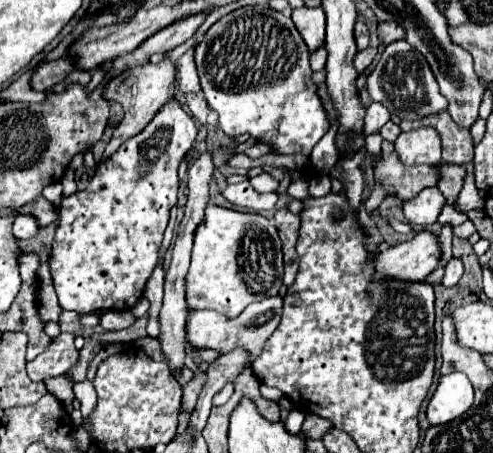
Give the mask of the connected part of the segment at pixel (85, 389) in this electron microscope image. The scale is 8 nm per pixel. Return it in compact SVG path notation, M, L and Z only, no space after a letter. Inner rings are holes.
M80 382L80 384L74 384L74 394L76 394L76 398L82 402L82 416L84 416L84 420L90 416L90 412L94 410L94 406L96 406L96 390L94 390L94 386L92 386L92 382Z

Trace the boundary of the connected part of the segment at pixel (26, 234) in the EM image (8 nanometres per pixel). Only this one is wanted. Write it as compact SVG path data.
M18 214L18 216L16 216L16 220L14 220L14 226L12 226L12 234L14 234L18 240L34 238L34 236L38 234L38 224L36 224L36 218Z

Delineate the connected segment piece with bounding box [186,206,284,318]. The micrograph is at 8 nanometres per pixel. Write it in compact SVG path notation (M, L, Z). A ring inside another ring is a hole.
M208 206L206 216L202 224L196 230L194 236L194 250L192 250L192 262L190 270L186 276L186 296L188 296L188 306L194 310L216 310L224 312L230 318L236 318L248 304L264 298L264 296L274 296L278 294L278 288L282 286L282 246L276 234L276 228L270 226L270 220L258 214L244 214L220 206ZM260 226L270 238L272 238L272 260L268 262L270 266L270 278L266 282L266 290L254 292L248 288L244 278L240 276L240 264L238 256L242 254L242 240L250 228Z

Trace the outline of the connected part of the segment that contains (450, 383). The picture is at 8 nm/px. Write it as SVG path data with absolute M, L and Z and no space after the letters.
M450 372L440 378L434 396L428 402L426 418L430 424L446 424L462 416L474 400L470 380L462 372Z

